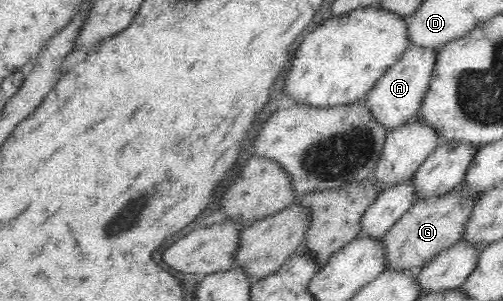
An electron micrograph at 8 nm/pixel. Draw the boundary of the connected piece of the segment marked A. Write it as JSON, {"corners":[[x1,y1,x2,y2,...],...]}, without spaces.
{"corners":[[409,45,400,58,375,80,362,101,376,125,380,125,388,133,416,118,420,99,428,86,435,56,436,51,432,49,420,49]]}

